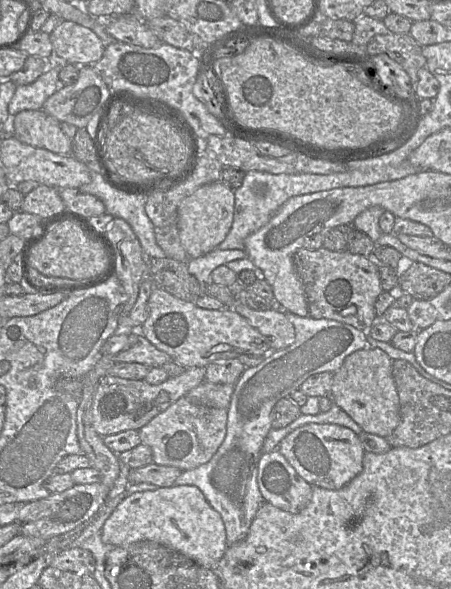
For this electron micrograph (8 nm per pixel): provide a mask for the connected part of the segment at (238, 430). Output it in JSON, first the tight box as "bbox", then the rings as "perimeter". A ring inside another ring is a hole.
{"bbox":[173,303,368,545],"perimeter":[[[279,303],[273,307],[285,313],[288,320],[295,328],[295,341],[281,350],[271,350],[270,355],[260,364],[247,367],[235,383],[230,405],[227,409],[226,437],[214,454],[205,464],[194,469],[186,470],[175,480],[173,486],[193,485],[204,494],[209,505],[217,511],[224,523],[227,545],[235,544],[243,540],[248,534],[255,515],[264,502],[257,484],[258,462],[261,449],[271,427],[271,411],[275,404],[282,398],[300,389],[303,382],[311,375],[321,372],[335,373],[340,369],[344,360],[357,350],[368,345],[368,334],[355,327],[331,319],[314,319],[310,316],[301,317],[295,315]]]}

